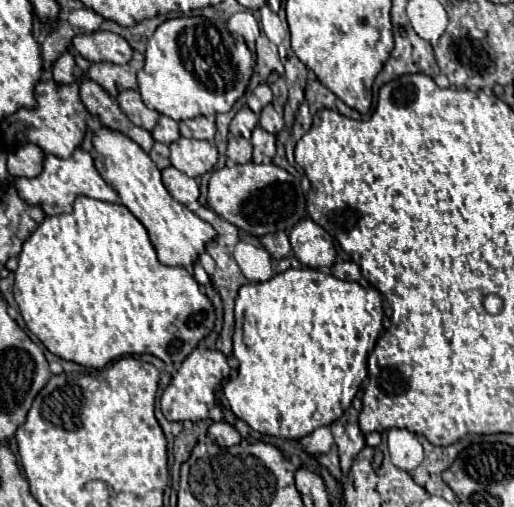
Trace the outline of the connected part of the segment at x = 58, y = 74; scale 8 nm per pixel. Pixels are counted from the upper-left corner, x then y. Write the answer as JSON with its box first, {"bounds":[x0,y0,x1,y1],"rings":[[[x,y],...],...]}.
{"bounds":[53,50,77,84],"rings":[[[65,50],[57,58],[57,62],[53,66],[53,80],[55,80],[55,84],[71,84],[75,80],[75,70],[77,70],[77,64],[75,64],[73,52]]]}

